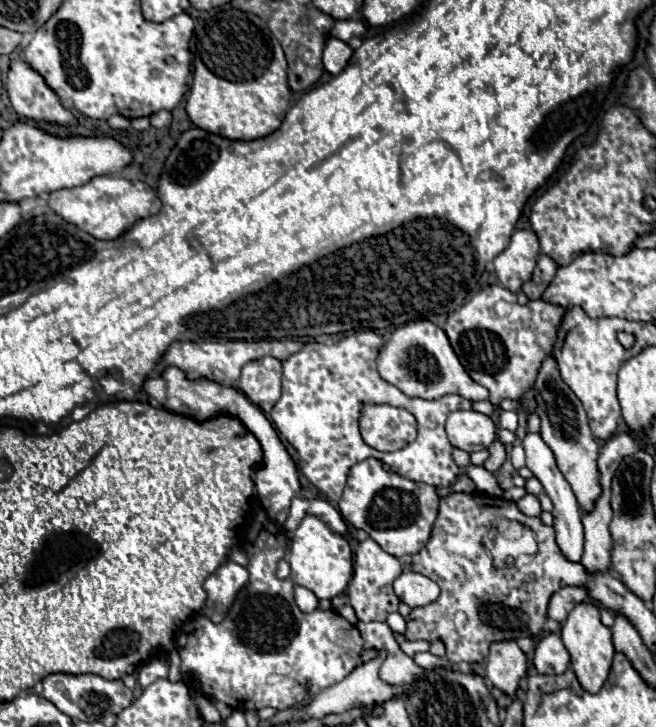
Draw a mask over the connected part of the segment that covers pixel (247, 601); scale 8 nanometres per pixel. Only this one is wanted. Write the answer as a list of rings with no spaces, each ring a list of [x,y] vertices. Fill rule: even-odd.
[[[260,506],[254,508],[252,520],[246,522],[246,526],[244,526],[244,532],[242,532],[242,548],[246,550],[248,560],[250,560],[250,562],[248,562],[250,584],[248,584],[244,590],[240,590],[240,594],[238,594],[236,602],[234,602],[234,606],[228,610],[228,614],[224,616],[224,620],[222,620],[220,624],[214,624],[214,622],[210,622],[206,616],[196,614],[196,616],[192,616],[190,620],[186,620],[186,622],[182,624],[180,632],[178,632],[178,636],[176,636],[176,648],[178,648],[180,658],[182,658],[182,672],[184,672],[184,670],[190,672],[194,684],[198,686],[198,690],[200,690],[206,698],[216,698],[216,700],[228,704],[228,706],[234,708],[234,710],[260,710],[260,708],[266,708],[266,706],[272,706],[272,708],[280,710],[280,708],[296,706],[296,704],[300,704],[300,702],[306,700],[306,698],[314,698],[314,696],[316,696],[318,692],[322,692],[324,688],[328,688],[328,686],[340,682],[342,678],[346,678],[358,664],[362,664],[362,662],[366,662],[366,660],[370,660],[370,658],[376,656],[376,650],[364,650],[364,640],[362,640],[360,632],[356,630],[356,626],[352,626],[348,620],[344,620],[338,612],[334,612],[334,610],[314,610],[312,614],[304,614],[304,612],[296,606],[296,602],[294,602],[294,590],[292,590],[292,588],[294,588],[294,582],[292,582],[290,578],[280,580],[280,578],[276,576],[278,562],[280,562],[280,560],[286,556],[286,552],[288,552],[288,532],[284,530],[284,526],[272,522]],[[304,680],[310,682],[308,692],[302,688],[302,682],[304,682]]]

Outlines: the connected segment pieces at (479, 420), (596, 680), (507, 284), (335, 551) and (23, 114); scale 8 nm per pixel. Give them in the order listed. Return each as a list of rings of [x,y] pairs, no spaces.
[[[458,410],[448,416],[446,434],[454,448],[476,452],[488,448],[496,440],[496,426],[492,418],[476,410]]]
[[[582,602],[568,614],[562,626],[562,642],[570,652],[570,658],[572,658],[570,668],[576,672],[580,686],[586,692],[596,694],[602,688],[602,684],[608,680],[612,658],[614,658],[614,644],[612,644],[612,632],[600,622],[600,612],[594,604]]]
[[[516,230],[510,246],[494,258],[496,274],[502,286],[510,292],[518,292],[524,282],[530,280],[538,260],[538,238],[530,230]]]
[[[306,516],[298,530],[294,532],[290,554],[290,576],[296,584],[312,590],[320,600],[330,600],[336,594],[344,592],[352,580],[352,548],[342,534],[332,532],[320,518]]]
[[[14,58],[8,70],[6,90],[10,102],[20,118],[32,118],[42,122],[58,122],[58,124],[74,124],[76,118],[70,110],[60,104],[56,92],[42,80],[30,64],[22,58]]]

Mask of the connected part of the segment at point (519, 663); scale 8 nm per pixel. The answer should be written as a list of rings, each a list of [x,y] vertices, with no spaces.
[[[514,640],[494,642],[486,660],[486,678],[490,678],[490,682],[508,696],[514,696],[524,676],[526,654],[518,648],[518,644]]]

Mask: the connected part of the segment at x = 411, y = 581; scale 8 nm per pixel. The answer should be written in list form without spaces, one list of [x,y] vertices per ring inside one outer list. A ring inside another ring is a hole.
[[[412,570],[402,572],[394,580],[394,592],[410,608],[426,606],[426,604],[434,602],[440,596],[440,588],[438,588],[436,582],[432,582],[430,578],[418,574],[418,572],[412,572]]]

